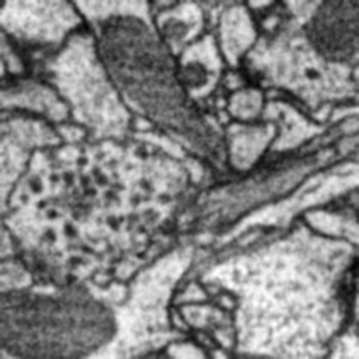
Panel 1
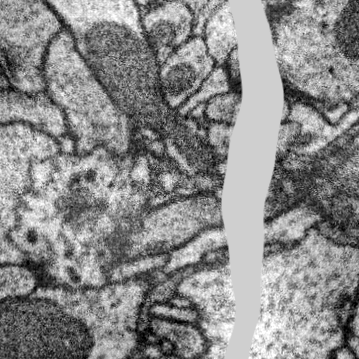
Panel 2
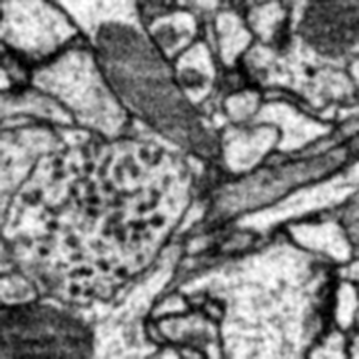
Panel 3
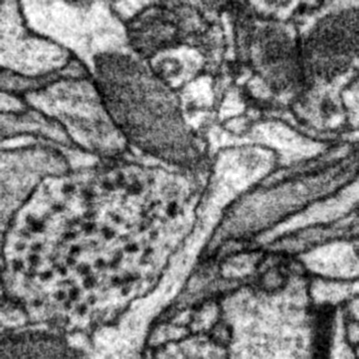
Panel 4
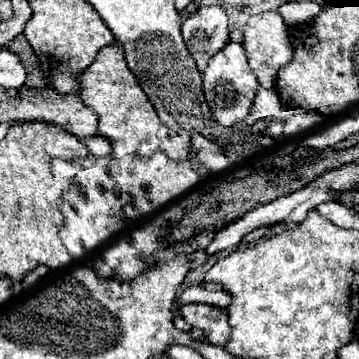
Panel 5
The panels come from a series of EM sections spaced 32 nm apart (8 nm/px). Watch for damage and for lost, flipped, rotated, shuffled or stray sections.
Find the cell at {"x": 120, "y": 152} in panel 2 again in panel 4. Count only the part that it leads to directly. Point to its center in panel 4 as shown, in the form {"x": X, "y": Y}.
{"x": 78, "y": 106}

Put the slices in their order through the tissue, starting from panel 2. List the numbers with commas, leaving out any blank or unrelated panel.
2, 5, 1, 3, 4

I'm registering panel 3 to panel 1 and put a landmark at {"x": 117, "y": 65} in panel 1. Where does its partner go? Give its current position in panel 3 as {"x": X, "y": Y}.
{"x": 114, "y": 72}

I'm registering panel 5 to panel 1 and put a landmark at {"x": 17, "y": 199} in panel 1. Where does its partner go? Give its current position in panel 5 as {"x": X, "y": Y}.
{"x": 66, "y": 205}

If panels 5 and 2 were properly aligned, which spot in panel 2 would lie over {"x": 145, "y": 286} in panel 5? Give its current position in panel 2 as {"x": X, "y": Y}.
{"x": 111, "y": 297}

